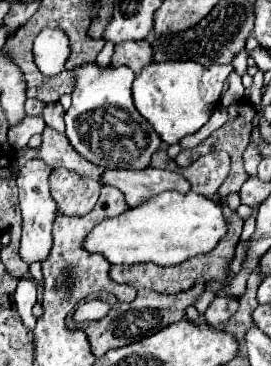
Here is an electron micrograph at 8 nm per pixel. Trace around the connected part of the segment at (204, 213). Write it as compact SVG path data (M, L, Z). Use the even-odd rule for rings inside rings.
M164 191L140 207L132 207L120 217L106 219L98 223L86 237L84 249L92 253L102 253L110 263L136 265L136 263L156 263L156 265L178 265L202 253L214 251L214 247L228 233L228 221L224 219L222 205L200 195L200 193L178 193Z

